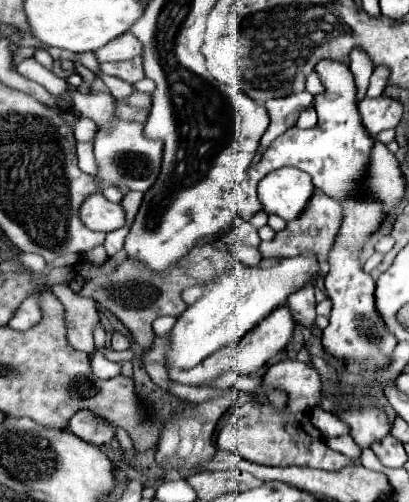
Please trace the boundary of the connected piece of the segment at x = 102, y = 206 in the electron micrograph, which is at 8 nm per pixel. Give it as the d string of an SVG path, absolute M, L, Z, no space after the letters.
M92 194L84 200L80 208L80 218L86 222L90 230L112 232L124 226L124 208L120 204L112 204L102 194Z

